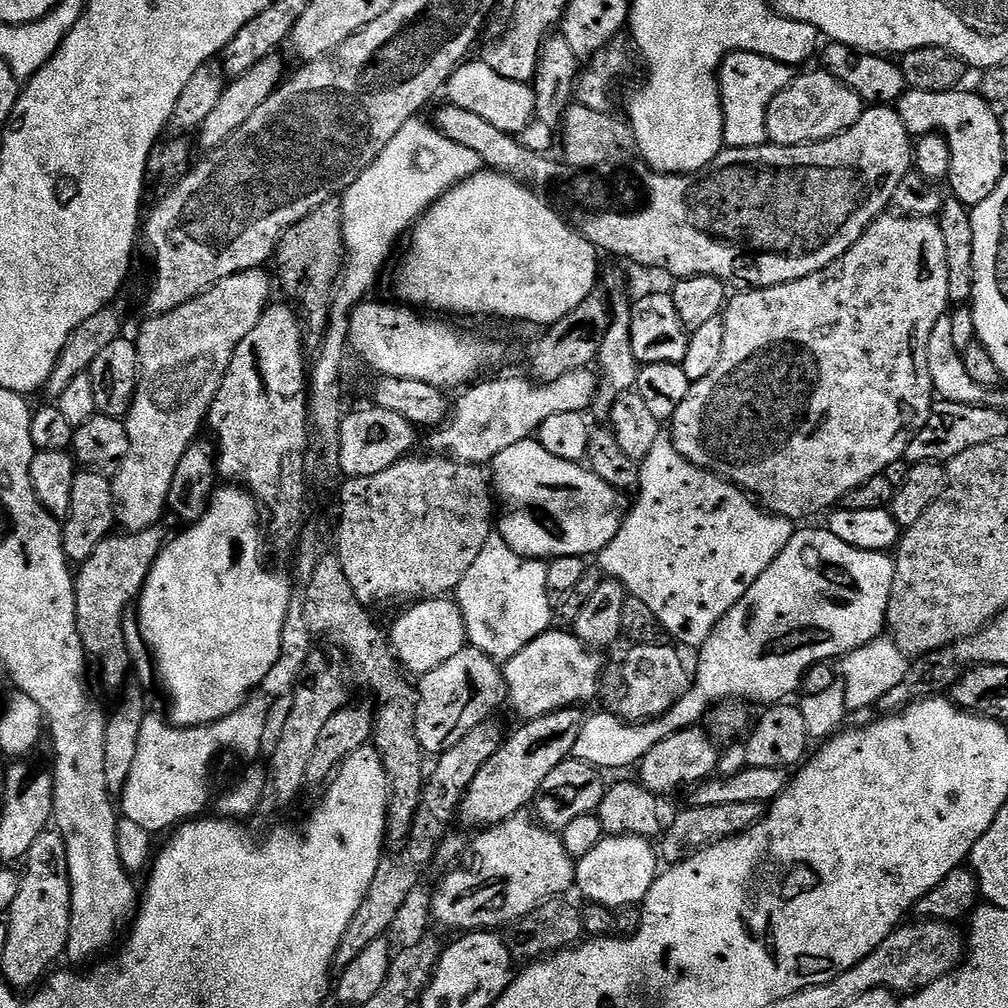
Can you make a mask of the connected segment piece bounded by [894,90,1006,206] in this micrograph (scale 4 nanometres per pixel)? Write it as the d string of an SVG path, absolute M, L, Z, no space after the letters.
M908 90L896 101L896 113L902 122L911 125L912 104L924 104L924 116L942 133L950 146L952 165L947 183L952 184L951 195L966 205L986 202L1006 174L1006 162L1002 158L1002 126L997 109L975 91L923 92Z

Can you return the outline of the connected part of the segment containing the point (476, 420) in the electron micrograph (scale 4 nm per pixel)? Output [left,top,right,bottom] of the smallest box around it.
[428,367,598,465]

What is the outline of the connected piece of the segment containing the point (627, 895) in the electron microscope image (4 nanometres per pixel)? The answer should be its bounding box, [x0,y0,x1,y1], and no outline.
[575,836,660,910]

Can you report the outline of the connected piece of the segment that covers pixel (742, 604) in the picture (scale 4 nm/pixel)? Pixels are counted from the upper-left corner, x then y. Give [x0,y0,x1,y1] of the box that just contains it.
[572,527,896,770]

